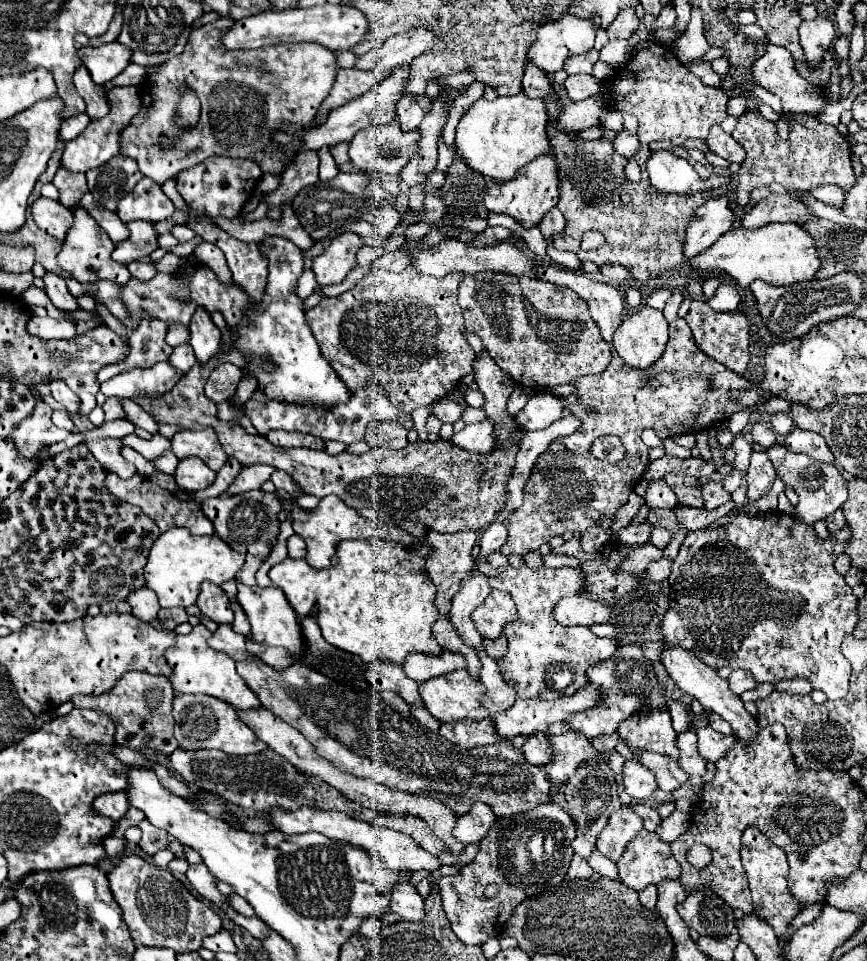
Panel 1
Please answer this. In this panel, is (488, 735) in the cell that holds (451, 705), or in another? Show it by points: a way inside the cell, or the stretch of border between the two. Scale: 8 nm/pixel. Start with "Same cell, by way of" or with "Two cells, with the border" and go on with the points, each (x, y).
Two cells, with the border (423, 706), (429, 710), (430, 715), (433, 715), (437, 720), (445, 724), (466, 719), (481, 721), (490, 715)

